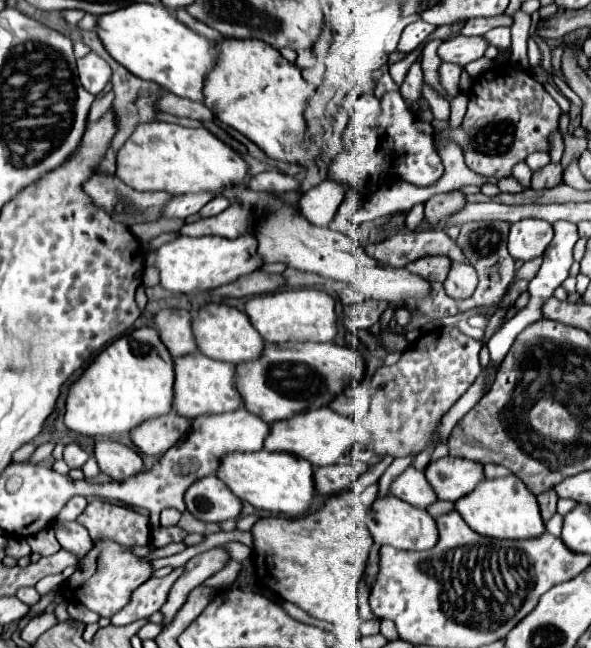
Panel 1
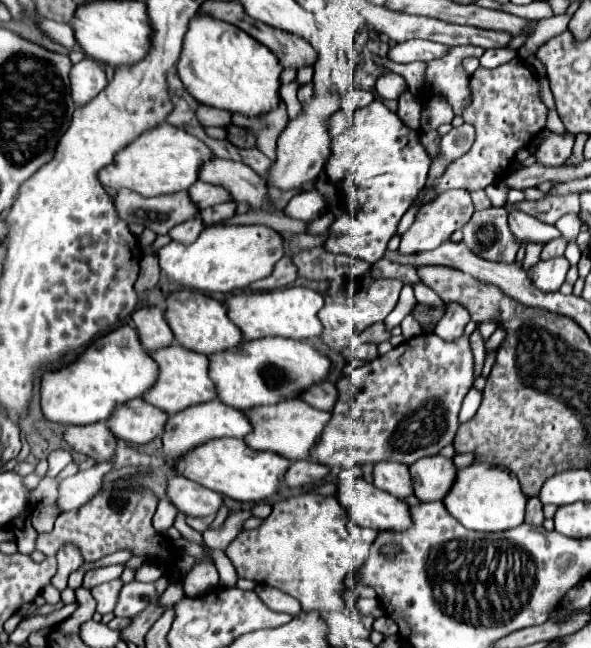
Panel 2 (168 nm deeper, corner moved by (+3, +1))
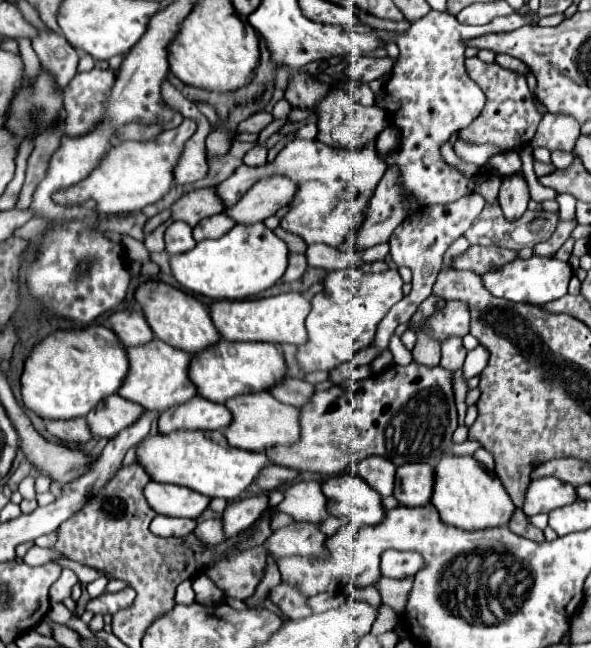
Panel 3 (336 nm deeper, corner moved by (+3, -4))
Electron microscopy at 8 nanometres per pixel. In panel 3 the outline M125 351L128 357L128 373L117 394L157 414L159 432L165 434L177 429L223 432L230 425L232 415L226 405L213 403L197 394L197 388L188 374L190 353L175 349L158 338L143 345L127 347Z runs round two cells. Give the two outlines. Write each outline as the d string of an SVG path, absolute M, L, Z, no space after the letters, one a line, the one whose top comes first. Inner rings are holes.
M158 338L148 343L125 348L128 357L128 373L117 394L128 401L137 403L154 414L162 414L166 409L186 403L197 396L197 388L189 379L190 353L175 349Z
M199 394L182 403L166 409L158 415L159 432L171 433L177 429L220 431L230 425L232 415L223 403L213 403Z

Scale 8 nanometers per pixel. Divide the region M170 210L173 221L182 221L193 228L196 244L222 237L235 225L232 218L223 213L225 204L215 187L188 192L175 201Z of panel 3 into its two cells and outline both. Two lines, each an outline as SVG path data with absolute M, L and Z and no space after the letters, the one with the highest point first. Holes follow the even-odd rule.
M215 187L198 188L175 201L170 208L171 219L194 228L203 219L225 211L225 204Z
M224 213L212 215L212 217L203 219L193 228L193 239L196 244L205 241L205 239L216 239L228 233L234 227L232 218Z

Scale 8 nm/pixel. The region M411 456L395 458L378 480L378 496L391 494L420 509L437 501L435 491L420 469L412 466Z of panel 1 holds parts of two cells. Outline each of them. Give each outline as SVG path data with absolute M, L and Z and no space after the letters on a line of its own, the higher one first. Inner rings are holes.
M411 456L395 458L387 470L381 475L381 478L378 480L378 496L384 496L389 494L389 487L393 479L397 477L397 475L405 472L407 467L412 466L412 461L414 458Z
M413 466L393 479L389 494L420 509L427 509L438 500L424 473Z

